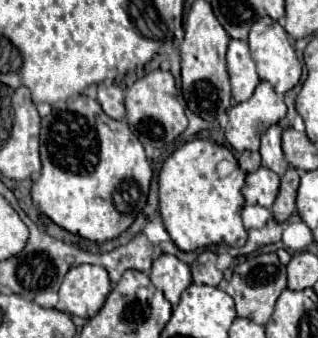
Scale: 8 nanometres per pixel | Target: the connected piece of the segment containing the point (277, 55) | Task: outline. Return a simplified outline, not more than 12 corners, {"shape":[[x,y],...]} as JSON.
{"shape":[[275,19],[255,21],[249,49],[261,81],[279,95],[299,83],[301,63]]}

